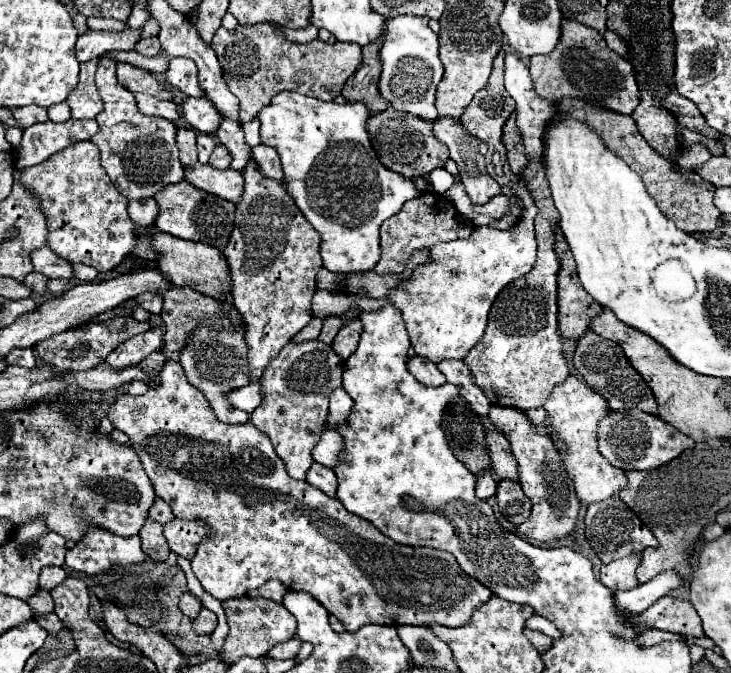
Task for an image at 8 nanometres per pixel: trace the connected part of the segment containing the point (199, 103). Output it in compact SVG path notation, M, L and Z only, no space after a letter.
M186 96L182 100L180 108L182 108L182 114L188 120L188 124L200 132L206 132L206 134L214 134L222 120L212 102L204 100L204 98L200 100L200 98Z

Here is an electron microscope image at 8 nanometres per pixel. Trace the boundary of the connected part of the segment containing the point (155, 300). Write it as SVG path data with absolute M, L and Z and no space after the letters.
M142 294L142 296L136 296L136 300L150 314L160 314L160 310L162 310L162 296L160 294Z

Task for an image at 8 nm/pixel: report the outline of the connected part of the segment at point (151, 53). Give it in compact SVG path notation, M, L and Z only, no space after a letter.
M152 36L152 38L148 38L148 40L142 38L142 40L136 44L136 52L142 54L142 56L146 56L146 58L156 58L156 56L160 56L160 40L158 40L158 36Z

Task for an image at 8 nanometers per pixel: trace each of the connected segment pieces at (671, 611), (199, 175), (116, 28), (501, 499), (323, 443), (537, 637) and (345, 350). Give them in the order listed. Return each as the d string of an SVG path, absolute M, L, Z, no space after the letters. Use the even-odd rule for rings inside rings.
M676 596L660 598L648 610L632 616L630 622L640 628L668 630L668 632L678 632L684 636L694 636L694 638L704 636L700 616L692 608L692 602L676 598Z
M196 164L194 168L184 168L184 178L194 184L196 188L216 194L218 198L224 198L232 204L238 204L242 192L244 192L244 176L242 172L236 172L232 168L228 170L216 170L208 164Z
M88 18L86 20L90 30L112 30L112 32L120 32L126 28L126 22L114 20L114 18Z
M500 480L496 490L496 500L498 500L500 512L516 526L522 524L530 516L530 500L522 492L518 482Z
M326 430L322 434L322 440L316 444L316 448L312 450L312 458L326 466L326 468L336 468L336 464L340 464L340 454L344 450L344 438L336 432L336 430Z
M524 628L524 636L534 644L534 648L536 648L540 654L544 654L544 652L550 648L550 644L552 644L552 640L550 640L546 634L536 632L536 630L530 630L530 628Z
M354 318L354 320L350 320L348 324L342 326L342 330L338 332L338 336L332 342L332 350L342 360L346 360L346 358L350 358L356 352L360 336L362 336L362 322L358 318Z

